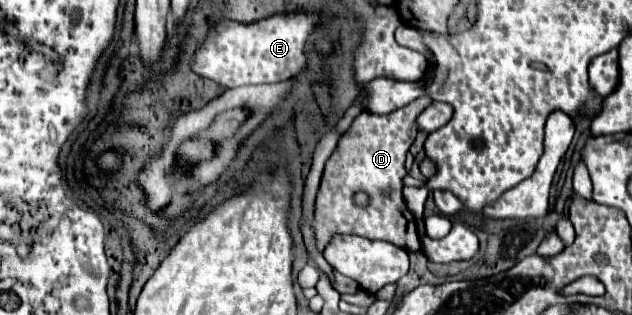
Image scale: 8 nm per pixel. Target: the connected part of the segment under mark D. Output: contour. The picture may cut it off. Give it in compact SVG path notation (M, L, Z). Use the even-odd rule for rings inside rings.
M421 96L411 104L391 112L391 114L373 114L361 112L351 128L347 130L335 152L325 164L321 178L321 188L315 200L315 236L317 248L323 250L335 234L357 234L369 240L387 240L395 246L405 248L407 252L421 250L421 240L417 236L415 216L409 212L403 200L405 186L405 154L415 142L417 126L415 118L431 104L429 96ZM365 192L369 196L367 204L357 204L355 194Z

